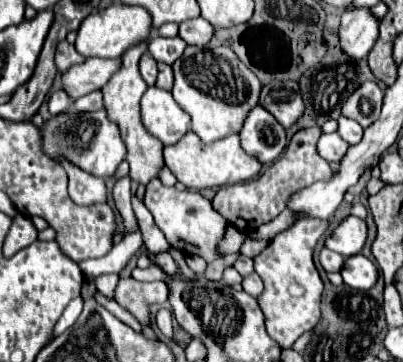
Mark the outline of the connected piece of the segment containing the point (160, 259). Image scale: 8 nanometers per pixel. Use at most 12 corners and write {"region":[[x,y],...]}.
{"region":[[169,252],[151,256],[153,264],[169,274],[179,272]]}

